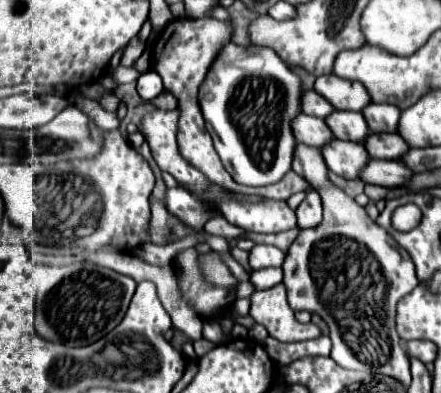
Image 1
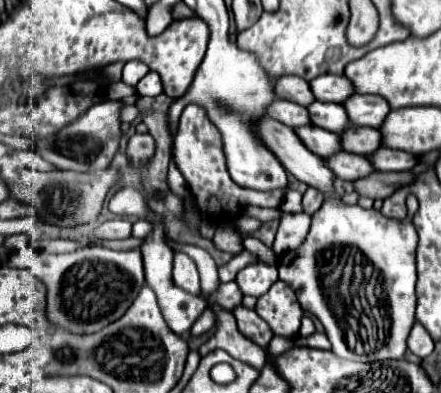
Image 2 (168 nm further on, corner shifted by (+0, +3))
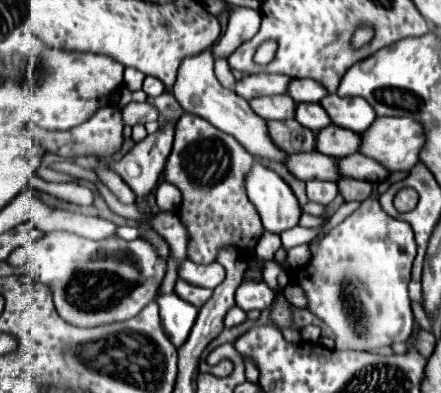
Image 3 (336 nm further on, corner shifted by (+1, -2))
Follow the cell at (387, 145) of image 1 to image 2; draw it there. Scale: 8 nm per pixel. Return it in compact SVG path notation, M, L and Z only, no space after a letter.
M349 125L341 135L341 149L355 155L371 155L381 147L381 135L373 127Z

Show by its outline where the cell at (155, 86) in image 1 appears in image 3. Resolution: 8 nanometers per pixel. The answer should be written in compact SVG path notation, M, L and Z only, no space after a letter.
M146 76L142 90L144 90L148 96L154 98L154 96L160 96L160 94L164 92L164 84L162 84L160 80L156 80L154 76Z

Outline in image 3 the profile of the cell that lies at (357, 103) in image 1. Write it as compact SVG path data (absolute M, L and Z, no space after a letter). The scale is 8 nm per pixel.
M292 80L288 94L294 98L294 102L320 102L324 96L328 96L328 90L314 80Z

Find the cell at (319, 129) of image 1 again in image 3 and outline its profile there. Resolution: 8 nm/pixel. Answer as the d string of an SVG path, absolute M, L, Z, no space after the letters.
M262 96L250 100L250 108L264 120L292 120L296 102L290 96Z

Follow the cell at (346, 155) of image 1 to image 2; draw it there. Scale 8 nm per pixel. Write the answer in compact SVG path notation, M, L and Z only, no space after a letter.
M313 125L295 127L295 133L301 139L301 143L311 153L319 155L321 159L327 159L329 155L341 151L341 139L339 139L339 135L333 135L331 131L325 131L321 127L313 127Z

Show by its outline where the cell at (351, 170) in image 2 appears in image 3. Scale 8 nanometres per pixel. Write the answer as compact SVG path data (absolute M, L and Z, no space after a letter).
M308 152L308 154L290 154L286 160L288 170L308 182L308 180L332 180L338 182L340 176L340 168L338 168L338 160L332 156L324 156L320 152Z

